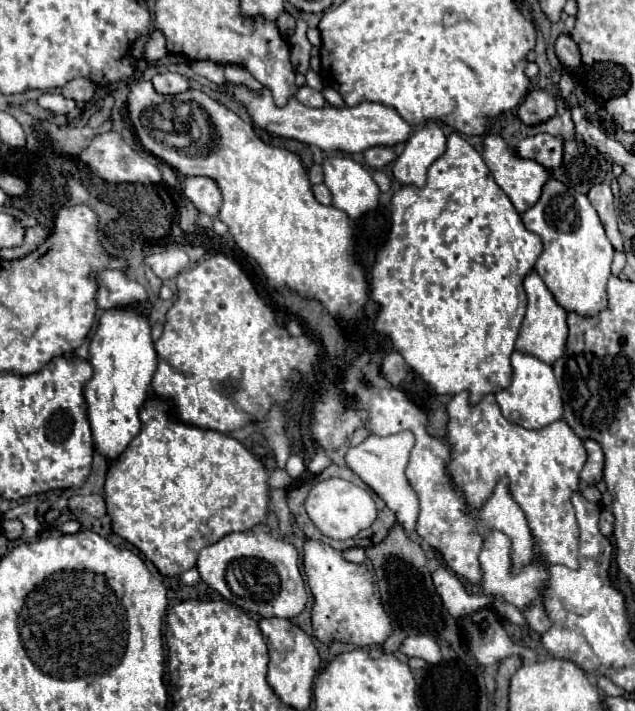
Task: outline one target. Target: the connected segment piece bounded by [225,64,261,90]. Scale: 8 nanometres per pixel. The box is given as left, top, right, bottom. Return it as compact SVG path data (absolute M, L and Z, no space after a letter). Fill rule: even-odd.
M227 64L227 66L225 66L225 80L231 82L231 84L243 82L243 84L255 88L255 90L259 90L259 86L261 86L261 84L251 76L249 70L245 70L243 66L237 66L237 64Z

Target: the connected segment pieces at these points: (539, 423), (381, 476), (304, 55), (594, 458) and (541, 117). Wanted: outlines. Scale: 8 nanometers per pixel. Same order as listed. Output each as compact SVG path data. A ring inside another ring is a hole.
M519 350L513 352L511 366L513 366L511 386L495 392L503 416L509 422L515 422L523 428L543 428L543 426L559 420L563 416L563 402L561 402L561 392L555 382L551 366L531 354L519 352Z
M399 432L393 436L373 436L369 434L359 448L349 448L347 452L347 466L359 476L363 478L363 482L377 494L381 496L381 500L387 504L387 508L397 516L397 522L405 528L405 532L413 532L417 526L417 518L419 518L419 500L417 494L413 492L413 488L407 482L405 476L405 466L414 446L414 435L411 432Z
M297 18L297 28L295 28L295 34L289 38L289 44L291 44L291 62L295 66L297 72L305 74L307 68L309 68L309 58L311 58L311 44L305 36L307 32L307 22L303 18Z
M583 440L585 450L587 450L587 462L581 470L581 480L585 484L599 484L603 480L603 466L605 466L605 458L603 458L603 450L595 440Z
M541 88L529 90L525 100L519 104L517 114L525 124L539 124L555 116L555 102L557 98Z

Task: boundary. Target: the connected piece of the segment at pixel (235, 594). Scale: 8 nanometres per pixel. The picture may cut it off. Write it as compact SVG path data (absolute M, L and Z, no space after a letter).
M263 530L233 532L199 552L197 570L201 580L227 602L247 610L253 616L295 618L307 604L307 590L299 572L297 550Z

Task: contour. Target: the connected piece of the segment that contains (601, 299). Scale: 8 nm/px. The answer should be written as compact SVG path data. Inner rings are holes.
M549 178L543 186L543 194L535 206L531 206L527 212L521 214L523 224L527 230L541 236L543 252L539 254L535 262L535 272L543 278L547 288L553 292L555 300L567 310L575 310L579 314L597 314L599 310L607 308L607 280L609 280L609 268L613 262L613 246L603 230L603 224L597 216L597 210L591 206L589 198L585 194L569 194L569 188L555 178Z

